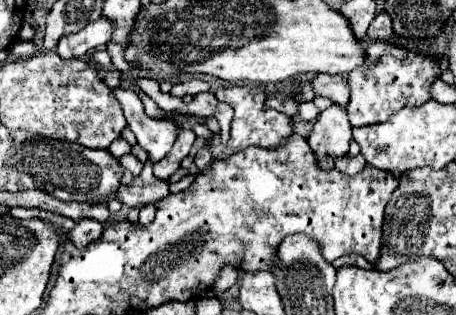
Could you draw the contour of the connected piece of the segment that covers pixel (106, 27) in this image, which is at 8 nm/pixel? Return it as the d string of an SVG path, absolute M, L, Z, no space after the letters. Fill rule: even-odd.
M102 16L96 22L90 22L84 30L80 30L76 34L62 36L56 52L62 58L80 58L80 56L88 54L92 48L96 48L100 44L108 44L114 30L116 30L114 22L108 20L106 16Z

